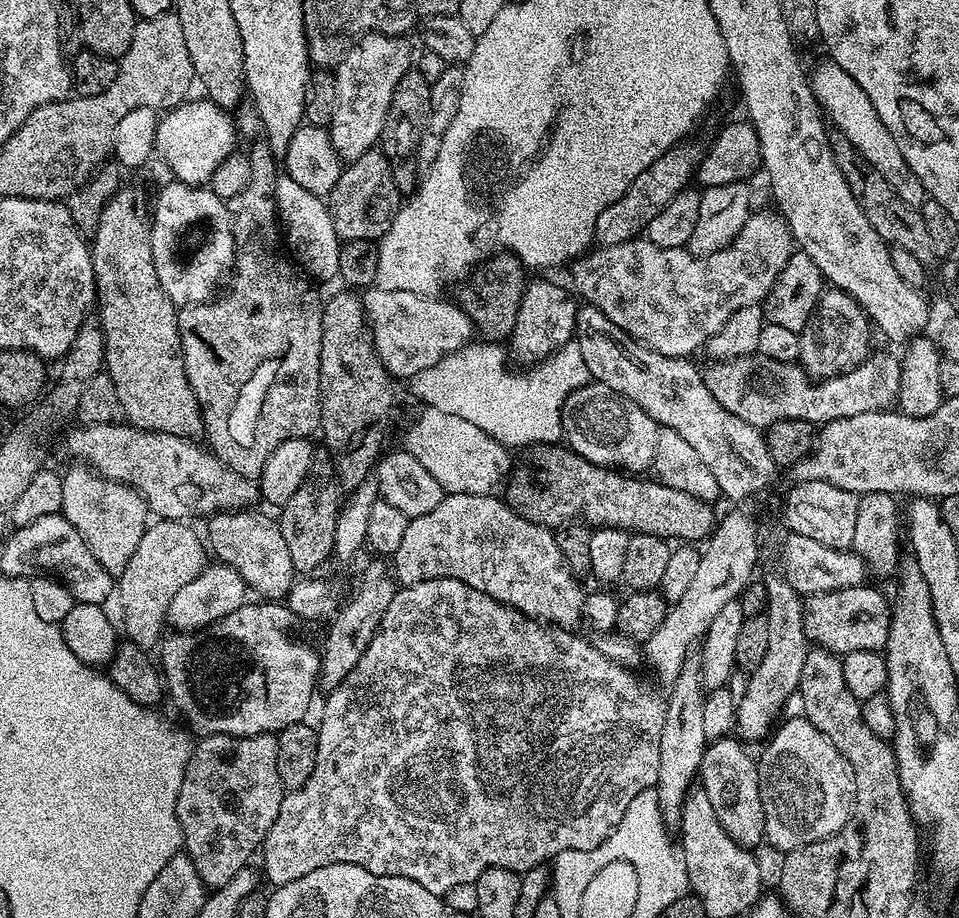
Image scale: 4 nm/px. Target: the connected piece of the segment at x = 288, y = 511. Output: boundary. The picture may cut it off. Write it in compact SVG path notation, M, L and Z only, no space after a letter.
M313 479L306 482L298 490L294 490L294 498L279 509L278 523L282 530L282 538L286 538L286 547L290 549L290 562L293 569L300 574L312 574L333 555L334 526L336 515L342 507L342 496L337 485L323 484Z

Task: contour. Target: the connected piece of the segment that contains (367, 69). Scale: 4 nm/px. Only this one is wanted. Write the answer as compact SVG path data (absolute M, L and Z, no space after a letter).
M367 32L353 44L350 51L344 56L339 64L335 65L334 77L336 81L336 103L330 135L334 150L340 155L341 161L351 162L357 160L362 154L366 154L371 148L377 147L382 130L386 126L386 118L390 110L390 102L394 98L394 90L398 82L402 82L402 74L410 70L414 56L408 53L405 41L398 36L387 36L381 32Z

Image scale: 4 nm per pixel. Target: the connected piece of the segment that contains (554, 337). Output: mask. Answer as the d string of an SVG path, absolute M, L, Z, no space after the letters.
M529 279L524 285L522 302L518 306L518 322L510 337L512 352L520 360L539 362L551 356L573 339L576 331L578 301L560 284L552 280Z

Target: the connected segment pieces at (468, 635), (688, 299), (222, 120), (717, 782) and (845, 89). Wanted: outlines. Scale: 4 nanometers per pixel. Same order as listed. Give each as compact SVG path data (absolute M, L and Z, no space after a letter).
M442 578L397 589L383 605L378 627L372 632L358 664L334 691L323 697L324 713L316 728L318 750L314 772L302 787L291 789L285 795L278 818L274 818L274 826L270 826L266 834L262 845L263 879L265 876L272 886L279 886L322 866L353 864L370 870L370 874L410 878L418 882L418 886L426 886L426 890L443 897L454 886L475 884L488 868L505 868L523 874L545 865L546 860L551 861L560 852L594 850L594 846L606 842L618 822L622 822L626 806L630 806L642 790L656 787L665 701L643 688L624 665L606 658L591 639L583 640L575 636L575 631L531 620L526 614L490 598L490 594L466 586L466 582Z
M753 211L746 226L734 238L730 246L709 256L695 256L687 247L663 248L654 246L647 238L627 240L621 244L609 244L589 251L586 258L592 264L600 264L588 276L588 292L591 303L597 305L618 325L627 336L639 340L645 348L658 350L667 356L691 357L705 347L708 339L742 306L760 304L770 294L770 286L782 274L782 266L792 256L794 241L792 231L779 215Z
M192 98L176 108L167 109L160 116L156 131L155 155L164 159L165 166L177 181L193 186L207 185L214 170L218 170L221 162L237 147L236 128L228 116L231 115L207 98Z
M736 738L713 740L705 747L700 763L699 787L710 798L718 822L730 838L734 838L742 847L752 850L755 844L764 844L766 837L766 814L762 810L762 794L758 782L757 761Z
M831 58L824 60L813 73L811 71L809 79L812 93L819 101L823 113L831 125L837 131L844 133L855 149L882 174L886 182L889 182L891 188L904 202L912 207L921 206L927 199L927 192L918 176L914 174L914 170L907 165L902 150L890 135L890 130L883 125L878 110L875 109L862 86L858 85L858 82L855 82L842 66L833 62Z

